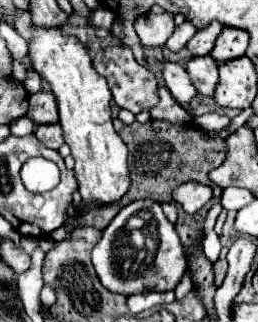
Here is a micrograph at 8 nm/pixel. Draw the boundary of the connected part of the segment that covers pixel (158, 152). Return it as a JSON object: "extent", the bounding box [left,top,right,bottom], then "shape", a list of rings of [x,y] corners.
{"extent":[83,118,227,230],"shape":[[[115,118],[113,126],[115,126],[117,134],[123,138],[123,142],[129,146],[131,190],[121,202],[117,202],[113,206],[103,206],[103,208],[85,206],[85,212],[83,212],[83,224],[85,226],[97,226],[103,230],[123,206],[127,206],[129,202],[139,200],[139,198],[153,198],[159,202],[173,204],[171,192],[177,186],[191,182],[191,180],[207,184],[209,182],[207,172],[211,168],[221,166],[227,158],[227,142],[219,136],[215,136],[215,138],[209,136],[207,132],[203,132],[193,122],[171,124],[167,120],[149,120],[147,124],[133,122],[131,126],[127,126],[119,118]]]}

